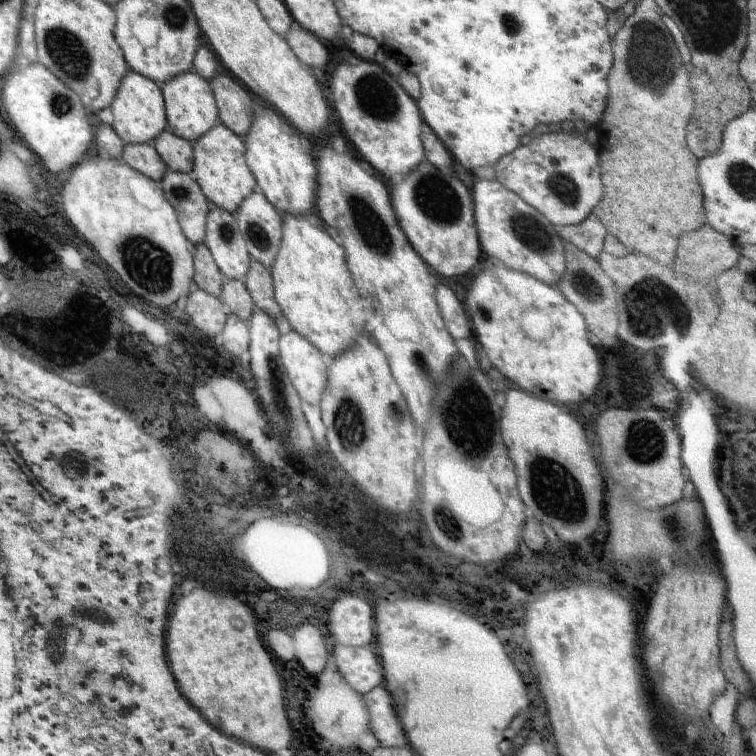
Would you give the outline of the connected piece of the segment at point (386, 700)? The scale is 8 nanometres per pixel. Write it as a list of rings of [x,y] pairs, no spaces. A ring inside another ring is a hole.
[[[378,686],[372,692],[364,694],[364,702],[366,702],[366,708],[370,712],[372,732],[378,738],[378,742],[382,746],[388,746],[388,748],[406,746],[408,740],[406,740],[402,724],[396,716],[392,696],[388,694],[388,690]]]

